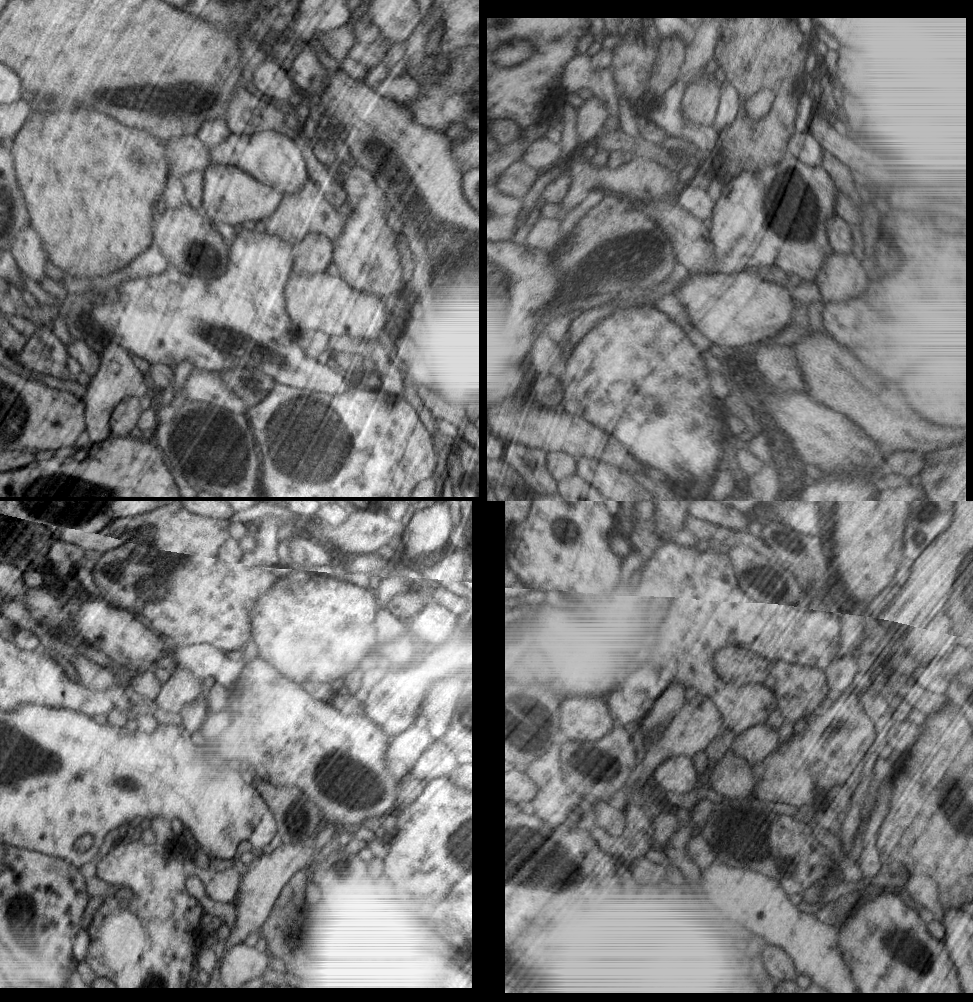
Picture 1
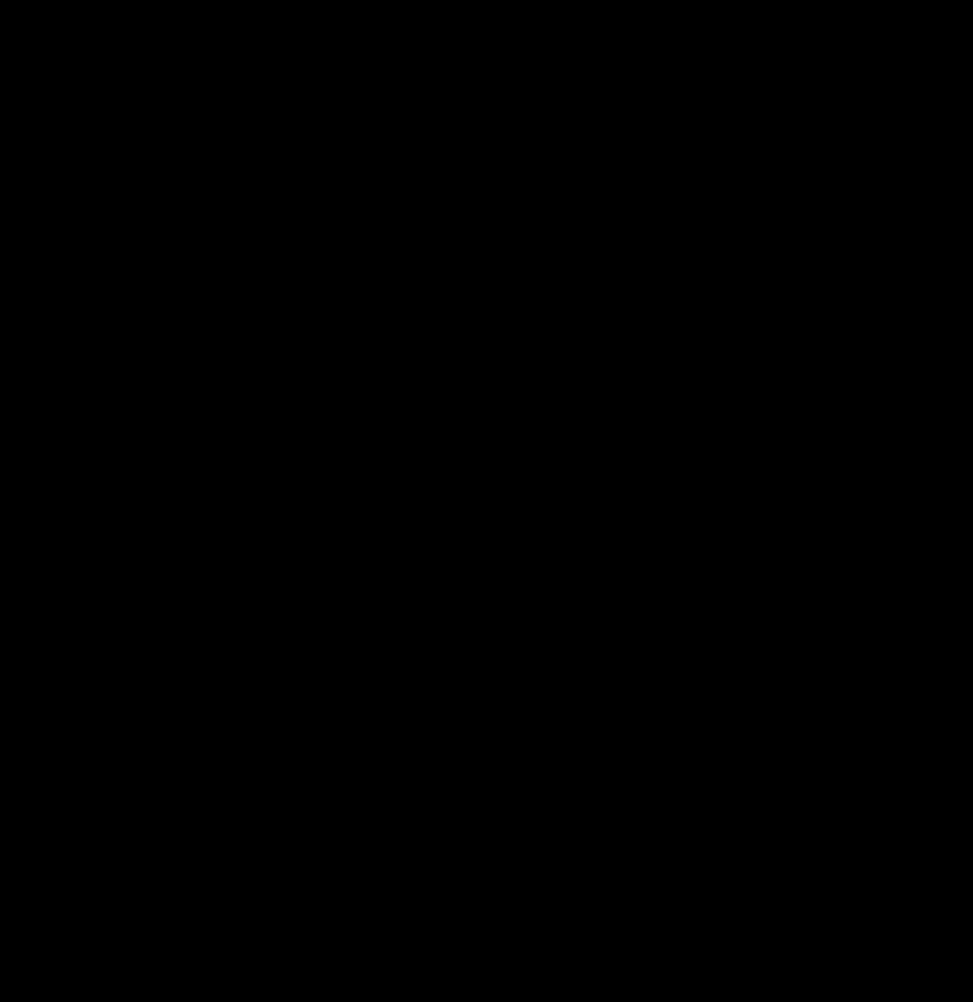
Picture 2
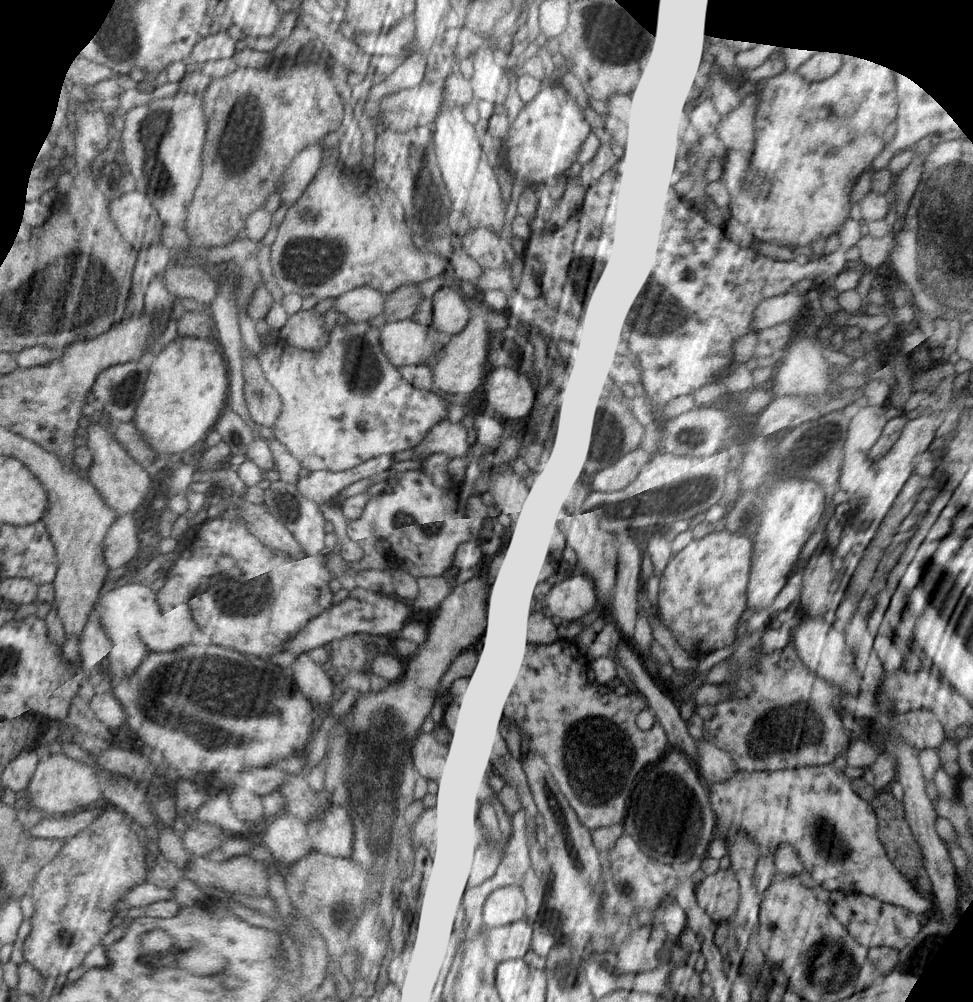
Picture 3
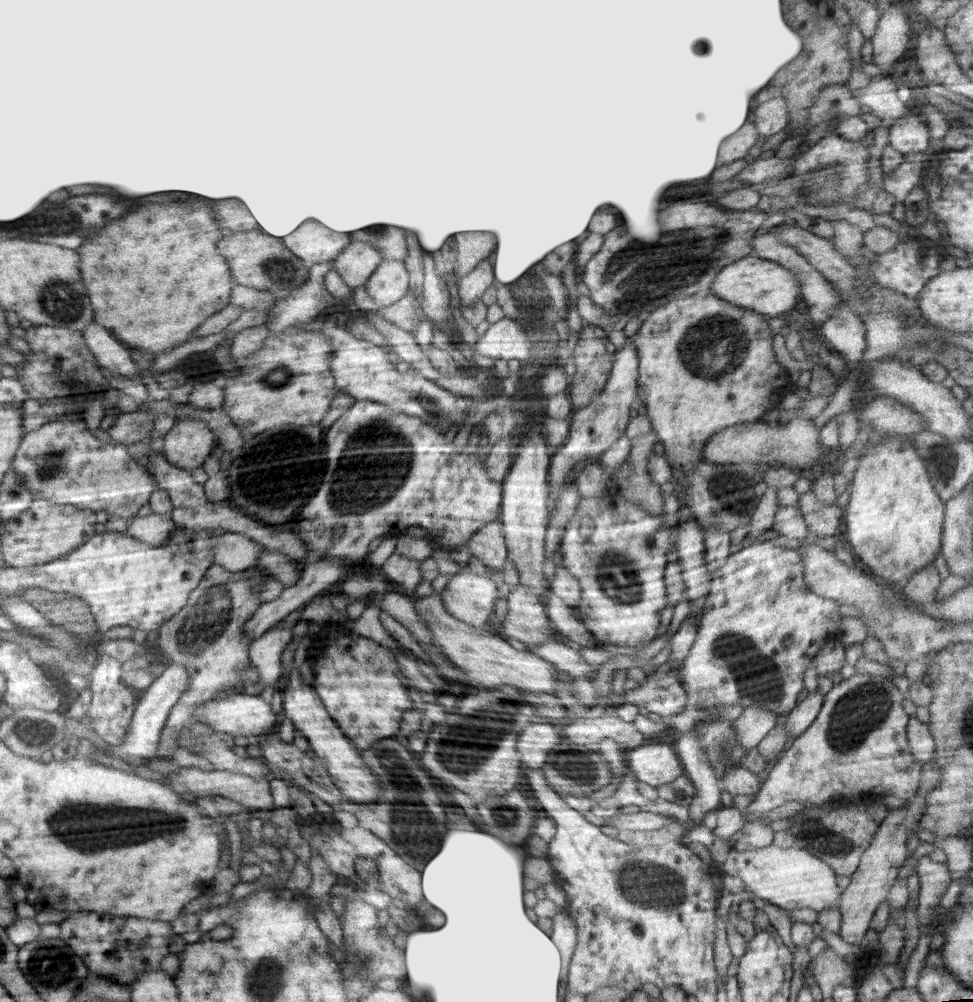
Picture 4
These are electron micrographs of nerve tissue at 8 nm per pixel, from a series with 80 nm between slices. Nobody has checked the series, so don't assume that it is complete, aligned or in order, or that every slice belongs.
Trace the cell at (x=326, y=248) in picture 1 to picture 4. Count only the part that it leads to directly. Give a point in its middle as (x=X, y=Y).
(x=390, y=283)

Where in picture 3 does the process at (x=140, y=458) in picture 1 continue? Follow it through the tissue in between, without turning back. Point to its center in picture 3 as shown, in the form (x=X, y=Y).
(x=828, y=824)

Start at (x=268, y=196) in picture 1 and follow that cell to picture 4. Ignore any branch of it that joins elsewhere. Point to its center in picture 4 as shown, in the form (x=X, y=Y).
(x=317, y=236)

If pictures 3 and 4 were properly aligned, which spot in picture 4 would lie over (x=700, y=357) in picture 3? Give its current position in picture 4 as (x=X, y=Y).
(x=575, y=869)

